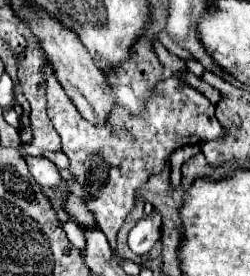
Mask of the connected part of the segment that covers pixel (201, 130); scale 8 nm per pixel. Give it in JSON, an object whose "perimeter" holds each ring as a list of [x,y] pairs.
{"perimeter":[[[54,75],[46,77],[48,117],[62,139],[62,149],[70,159],[70,171],[76,175],[76,181],[84,191],[90,193],[86,205],[94,213],[112,249],[116,247],[118,229],[136,205],[136,191],[154,173],[164,169],[168,157],[182,145],[202,145],[226,135],[224,125],[214,115],[216,105],[176,75],[158,83],[146,103],[146,113],[132,115],[124,111],[124,107],[116,107],[108,123],[102,127],[90,125],[80,115]]]}

